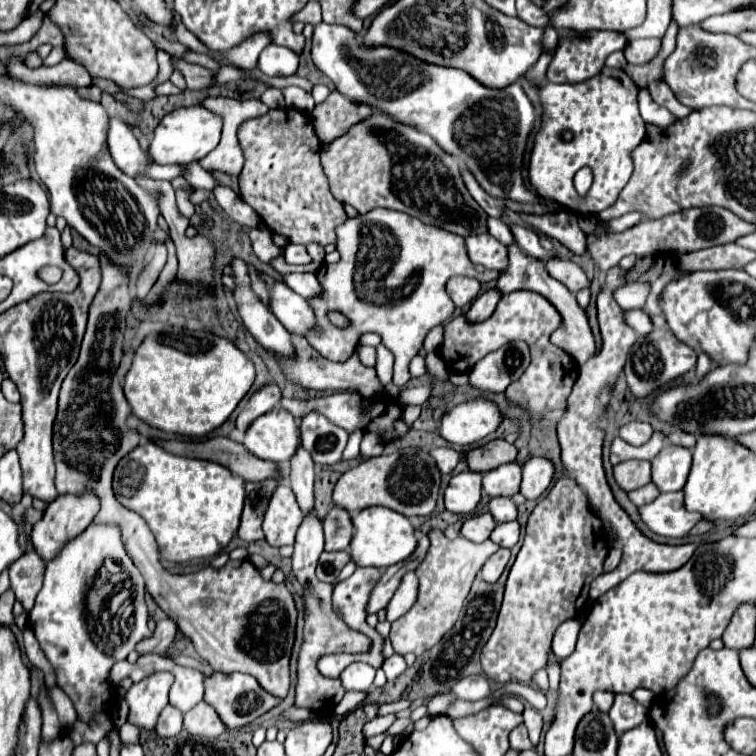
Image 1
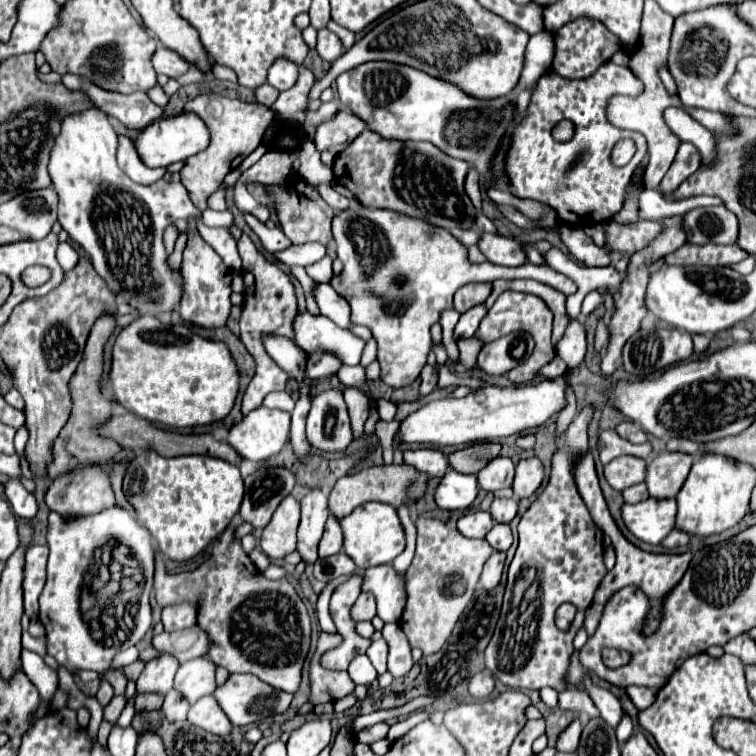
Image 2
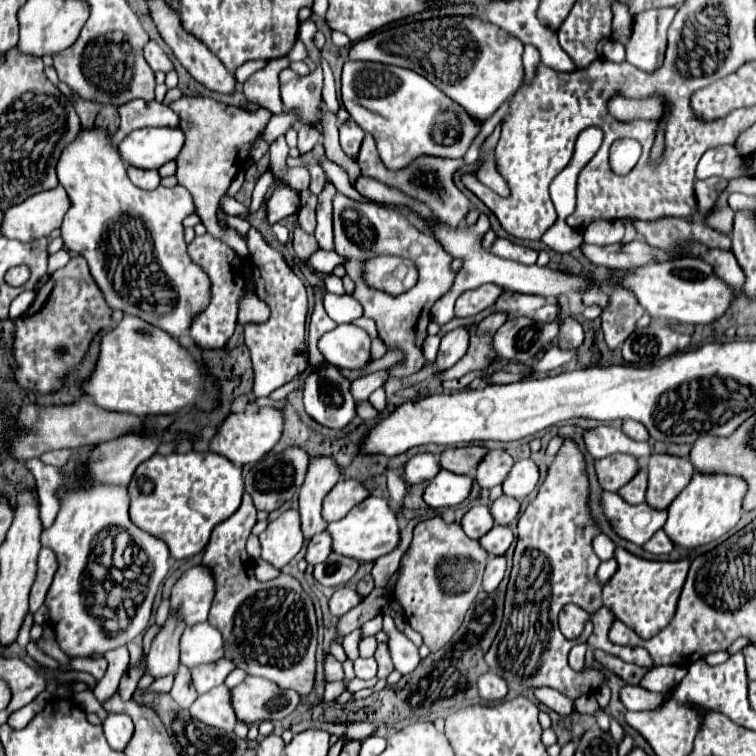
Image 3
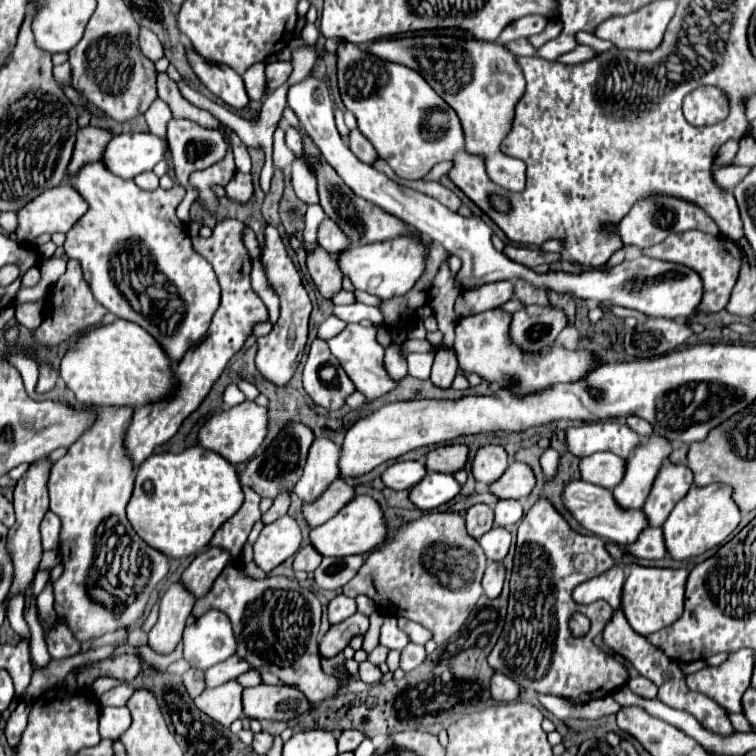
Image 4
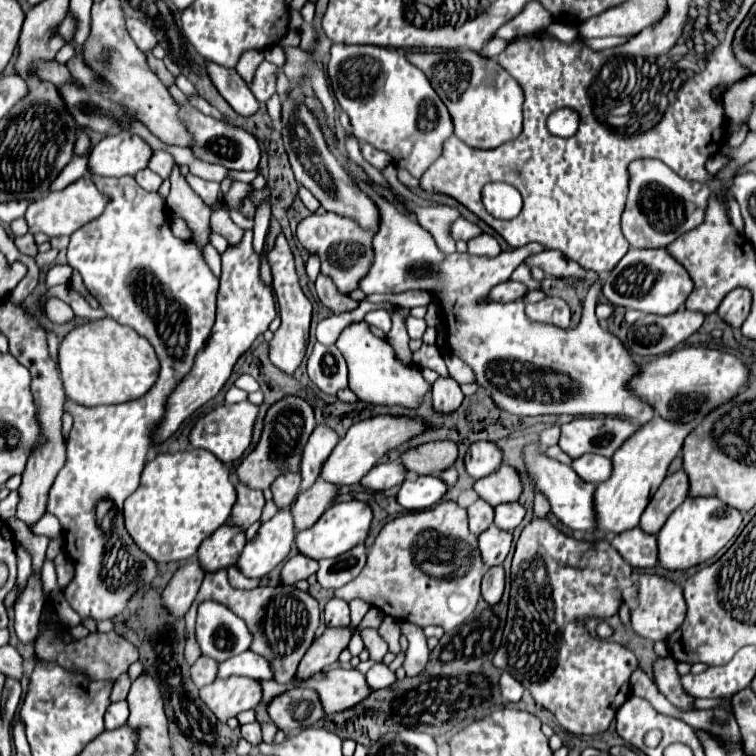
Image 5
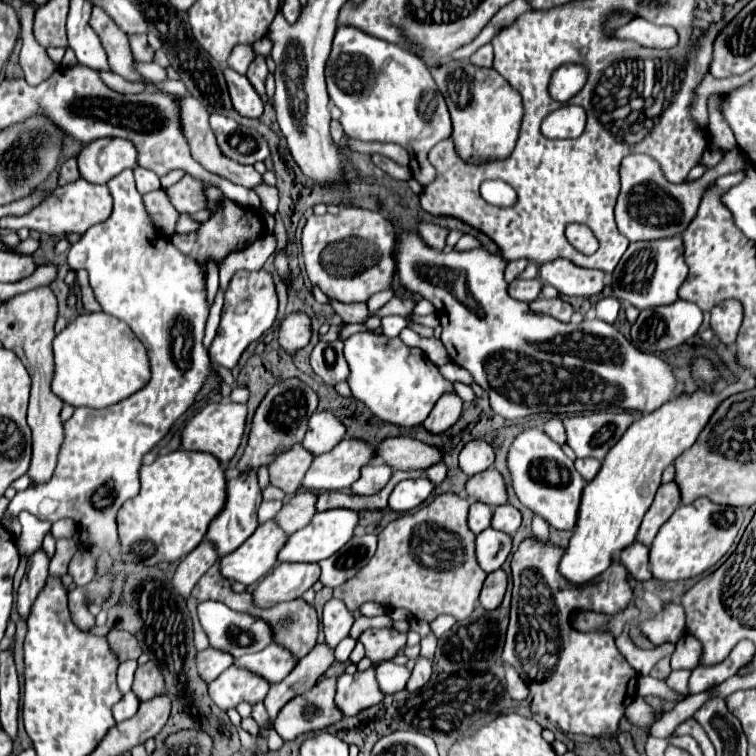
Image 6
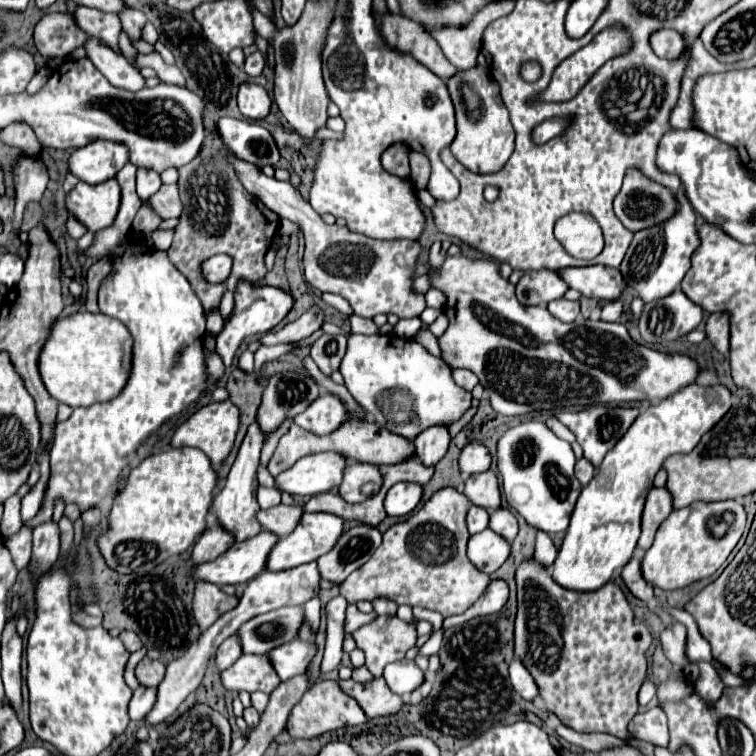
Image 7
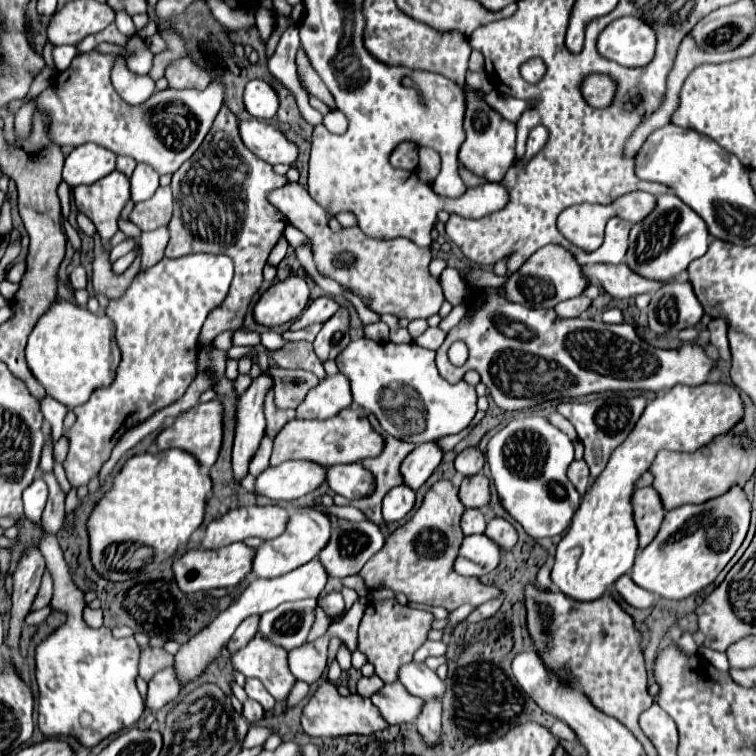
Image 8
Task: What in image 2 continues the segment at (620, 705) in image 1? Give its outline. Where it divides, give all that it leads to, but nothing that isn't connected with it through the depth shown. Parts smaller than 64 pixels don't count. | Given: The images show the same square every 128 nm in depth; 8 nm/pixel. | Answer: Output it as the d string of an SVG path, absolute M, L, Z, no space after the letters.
M624 714L624 718L622 718L620 726L616 728L616 736L618 736L618 742L620 742L620 744L624 744L624 742L630 738L632 730L634 730L634 726L632 726L632 720L630 720L630 716L626 716L626 714Z

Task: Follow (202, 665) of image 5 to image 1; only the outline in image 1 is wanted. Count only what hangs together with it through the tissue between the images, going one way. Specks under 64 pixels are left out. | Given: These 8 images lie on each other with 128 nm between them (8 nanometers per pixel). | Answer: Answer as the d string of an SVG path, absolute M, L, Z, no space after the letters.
M170 704L164 708L164 712L160 714L160 720L156 724L156 734L160 738L172 738L182 730L182 714L176 712L176 708L172 708Z

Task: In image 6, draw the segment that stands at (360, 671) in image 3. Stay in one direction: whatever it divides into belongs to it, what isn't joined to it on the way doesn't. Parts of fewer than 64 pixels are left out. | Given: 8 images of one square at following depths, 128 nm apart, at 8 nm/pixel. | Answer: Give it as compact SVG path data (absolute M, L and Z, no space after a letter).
M386 662L376 668L376 680L384 694L394 694L394 692L404 690L408 678L410 678L410 670L392 662Z

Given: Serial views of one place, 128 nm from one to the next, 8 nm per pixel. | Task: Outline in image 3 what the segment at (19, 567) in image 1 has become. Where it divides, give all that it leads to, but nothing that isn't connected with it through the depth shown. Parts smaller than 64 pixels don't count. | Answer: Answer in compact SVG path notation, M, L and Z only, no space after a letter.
M42 548L38 556L38 574L30 590L30 614L34 614L44 604L44 596L50 588L54 572L56 572L56 556L50 548Z

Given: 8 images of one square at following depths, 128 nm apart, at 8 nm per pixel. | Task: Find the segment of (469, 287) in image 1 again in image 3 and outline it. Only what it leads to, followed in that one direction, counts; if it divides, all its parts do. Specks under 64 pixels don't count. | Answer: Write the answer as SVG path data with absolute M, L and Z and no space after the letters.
M484 284L484 286L478 286L474 290L462 292L458 296L458 300L456 300L456 318L476 316L484 308L492 306L502 292L504 290L500 286L496 286L496 284Z

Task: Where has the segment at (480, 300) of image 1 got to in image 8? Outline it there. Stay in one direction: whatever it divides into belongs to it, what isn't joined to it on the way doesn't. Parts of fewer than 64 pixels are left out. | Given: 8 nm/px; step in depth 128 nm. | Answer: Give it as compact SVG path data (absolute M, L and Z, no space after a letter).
M424 442L418 444L402 462L402 476L404 476L404 484L408 484L410 488L418 490L428 478L430 474L438 468L438 464L442 462L442 448L438 446L438 442Z

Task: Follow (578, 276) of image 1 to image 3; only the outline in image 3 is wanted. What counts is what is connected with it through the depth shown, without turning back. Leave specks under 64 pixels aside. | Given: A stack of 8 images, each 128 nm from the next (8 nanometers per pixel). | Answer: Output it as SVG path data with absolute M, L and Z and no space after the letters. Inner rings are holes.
M336 194L334 198L334 244L336 252L344 258L344 268L346 274L354 282L354 292L352 298L356 298L362 308L364 316L372 318L378 326L378 338L386 344L386 350L400 350L404 358L388 368L390 378L408 378L416 374L424 364L426 358L422 354L422 344L428 336L426 328L430 324L430 306L436 304L444 294L452 290L456 272L452 270L454 256L444 250L444 246L428 234L418 232L404 216L380 208L380 206L370 206L362 202L354 202L346 198L344 194ZM376 256L398 256L412 260L416 270L418 270L418 282L414 288L400 296L386 294L378 288L372 288L364 282L364 266L370 258Z

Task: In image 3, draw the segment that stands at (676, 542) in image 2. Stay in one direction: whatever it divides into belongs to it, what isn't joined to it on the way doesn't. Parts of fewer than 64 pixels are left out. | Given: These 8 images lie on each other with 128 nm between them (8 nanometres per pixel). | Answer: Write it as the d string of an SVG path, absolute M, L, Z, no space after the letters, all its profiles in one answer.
M660 530L656 536L652 536L652 540L648 540L648 544L644 544L644 548L652 554L670 554L674 550L674 542L666 536L664 530Z

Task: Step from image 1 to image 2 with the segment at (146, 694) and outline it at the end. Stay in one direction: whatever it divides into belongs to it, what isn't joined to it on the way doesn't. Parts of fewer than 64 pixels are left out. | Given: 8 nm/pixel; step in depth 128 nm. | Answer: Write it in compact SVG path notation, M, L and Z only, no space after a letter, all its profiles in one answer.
M160 652L158 658L146 662L144 672L136 680L136 694L168 694L172 690L172 680L180 662L166 652Z

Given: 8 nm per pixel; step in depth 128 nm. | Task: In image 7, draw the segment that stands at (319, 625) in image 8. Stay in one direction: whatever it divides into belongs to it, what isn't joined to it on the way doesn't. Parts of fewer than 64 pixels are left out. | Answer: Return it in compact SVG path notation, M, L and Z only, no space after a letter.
M314 596L312 600L308 600L304 604L304 612L306 612L308 624L312 624L312 630L318 630L318 624L320 624L320 600L318 600L318 596Z

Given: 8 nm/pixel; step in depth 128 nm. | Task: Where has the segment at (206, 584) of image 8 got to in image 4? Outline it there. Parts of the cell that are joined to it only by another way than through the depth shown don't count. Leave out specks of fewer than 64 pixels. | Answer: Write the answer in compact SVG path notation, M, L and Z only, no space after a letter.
M288 514L280 520L266 524L260 538L254 544L254 562L264 570L270 572L286 558L294 556L300 548L302 532L294 518Z

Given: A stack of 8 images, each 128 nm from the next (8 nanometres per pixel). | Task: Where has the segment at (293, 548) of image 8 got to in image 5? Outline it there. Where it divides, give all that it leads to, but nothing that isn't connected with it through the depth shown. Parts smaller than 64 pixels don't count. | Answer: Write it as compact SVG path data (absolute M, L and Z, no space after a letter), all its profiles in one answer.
M356 498L350 502L338 502L332 508L328 508L328 512L324 512L324 516L312 528L298 532L296 546L302 554L306 554L308 558L314 558L314 560L336 558L336 556L352 550L356 544L366 542L372 518L374 518L372 508L366 502L360 502Z

